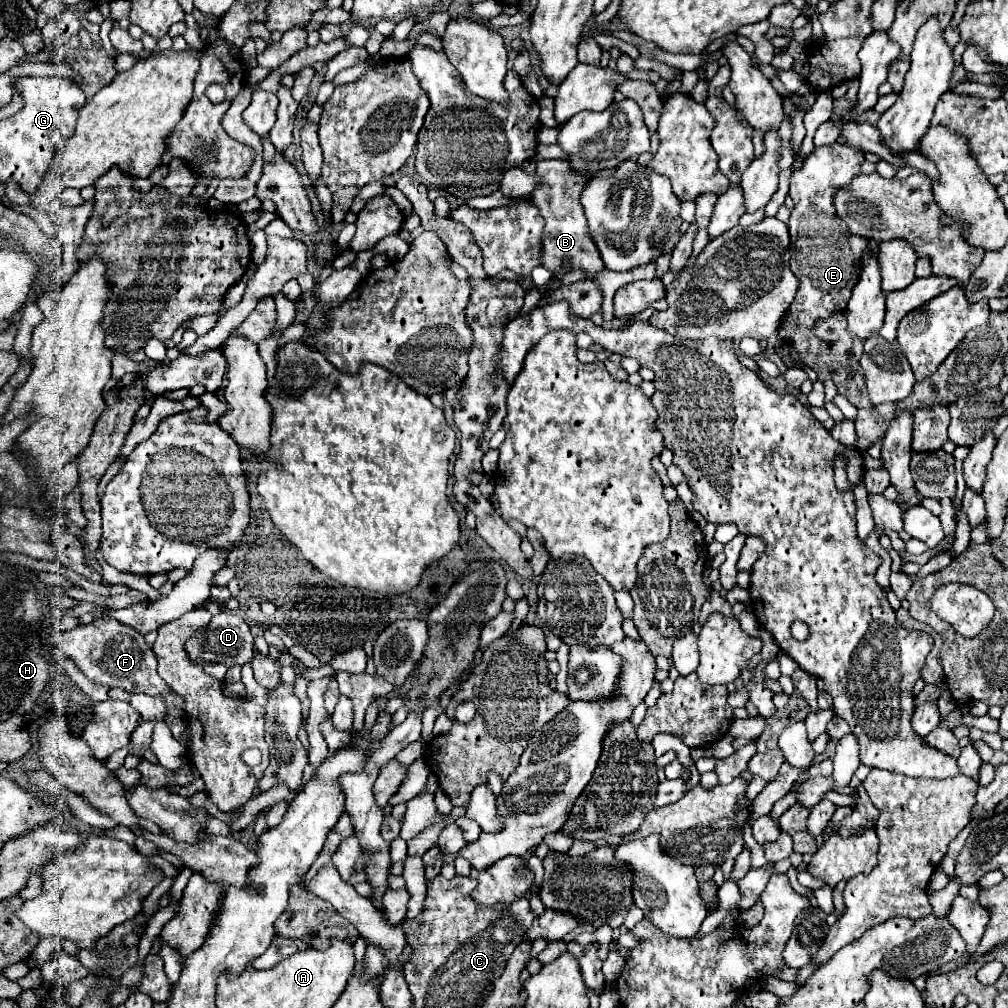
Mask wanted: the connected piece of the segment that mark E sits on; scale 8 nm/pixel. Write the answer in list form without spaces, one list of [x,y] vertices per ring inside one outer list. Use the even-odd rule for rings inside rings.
[[[834,143],[818,147],[806,157],[804,167],[790,177],[790,197],[794,199],[794,209],[788,221],[790,269],[800,281],[796,297],[786,311],[786,325],[790,331],[810,333],[818,321],[844,311],[848,297],[860,279],[864,251],[870,251],[868,241],[850,233],[846,221],[836,217],[832,197],[838,189],[846,187],[856,175],[860,175],[862,161],[864,151],[844,143]]]

